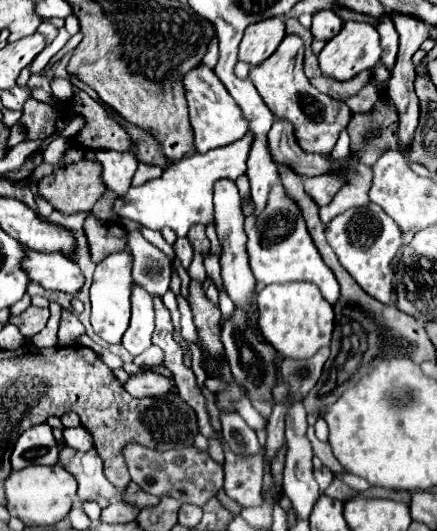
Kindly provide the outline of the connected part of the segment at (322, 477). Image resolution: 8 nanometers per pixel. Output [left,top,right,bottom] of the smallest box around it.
[314,467,334,493]

